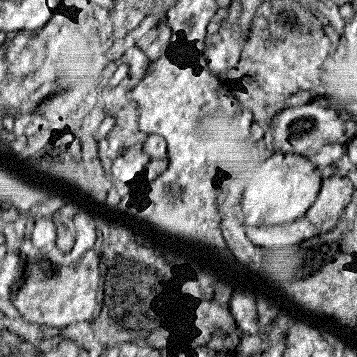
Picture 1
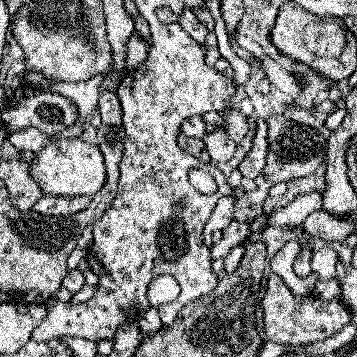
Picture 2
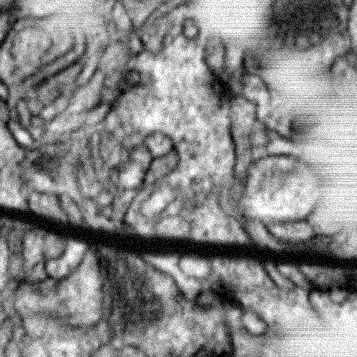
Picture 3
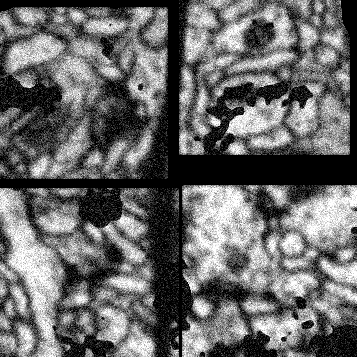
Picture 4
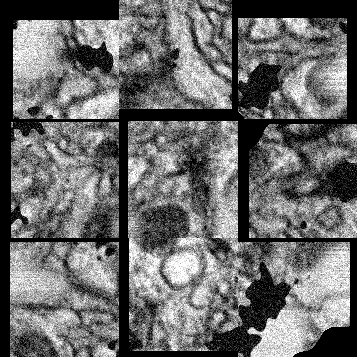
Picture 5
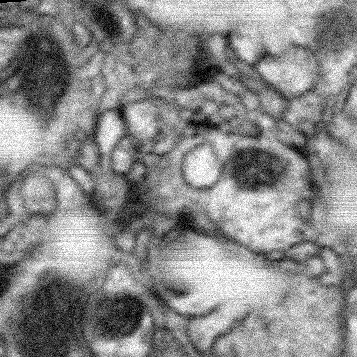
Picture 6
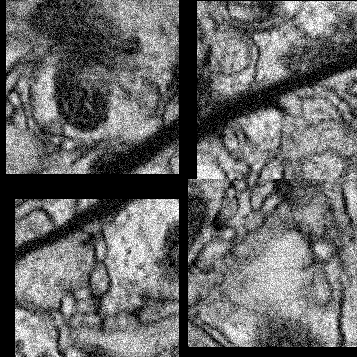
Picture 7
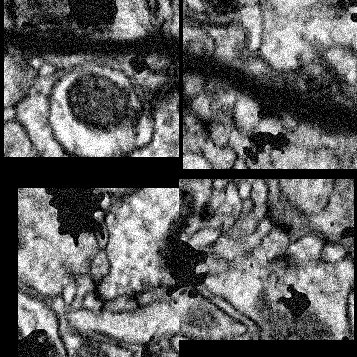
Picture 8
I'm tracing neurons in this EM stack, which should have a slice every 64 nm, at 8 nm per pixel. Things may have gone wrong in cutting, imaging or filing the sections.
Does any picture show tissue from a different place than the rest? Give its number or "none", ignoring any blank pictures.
none

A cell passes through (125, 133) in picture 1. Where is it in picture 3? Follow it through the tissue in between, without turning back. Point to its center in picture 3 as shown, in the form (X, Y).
(111, 149)

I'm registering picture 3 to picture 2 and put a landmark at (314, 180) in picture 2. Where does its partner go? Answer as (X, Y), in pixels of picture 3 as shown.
(40, 199)

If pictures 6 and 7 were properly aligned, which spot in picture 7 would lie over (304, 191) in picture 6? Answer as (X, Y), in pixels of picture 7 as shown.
(158, 292)

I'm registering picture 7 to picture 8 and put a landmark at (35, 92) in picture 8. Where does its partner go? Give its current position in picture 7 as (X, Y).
(57, 166)

